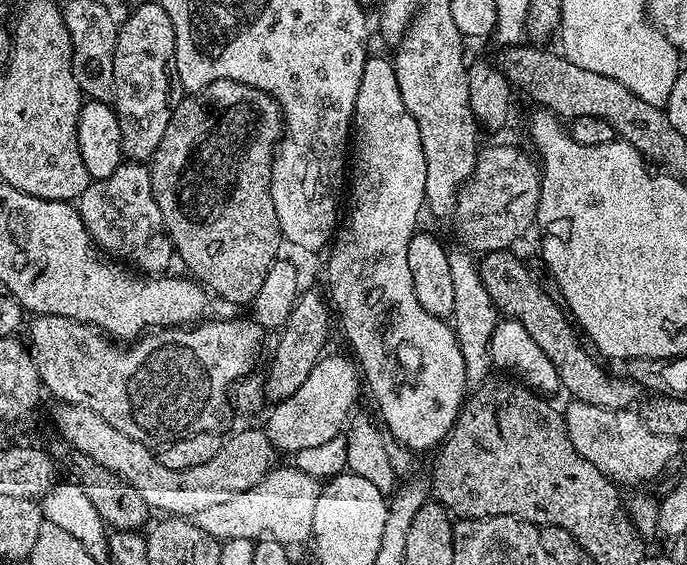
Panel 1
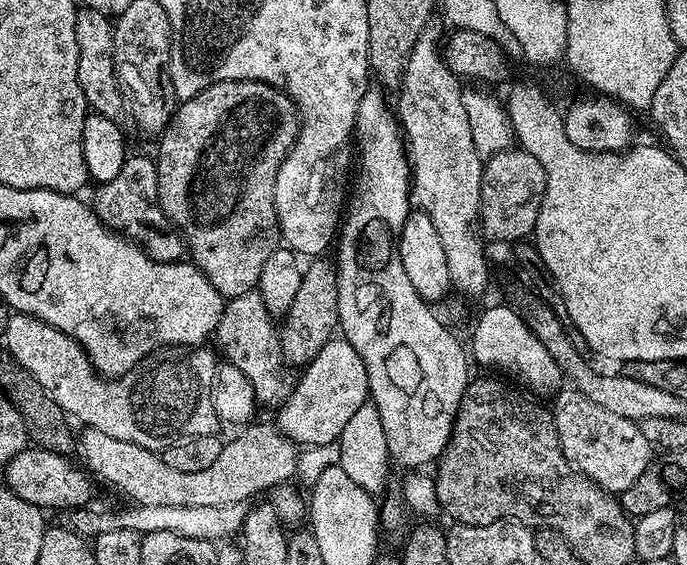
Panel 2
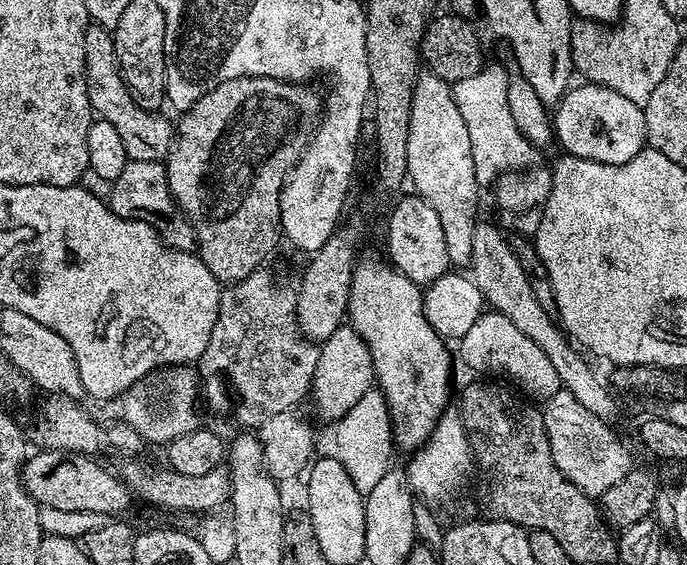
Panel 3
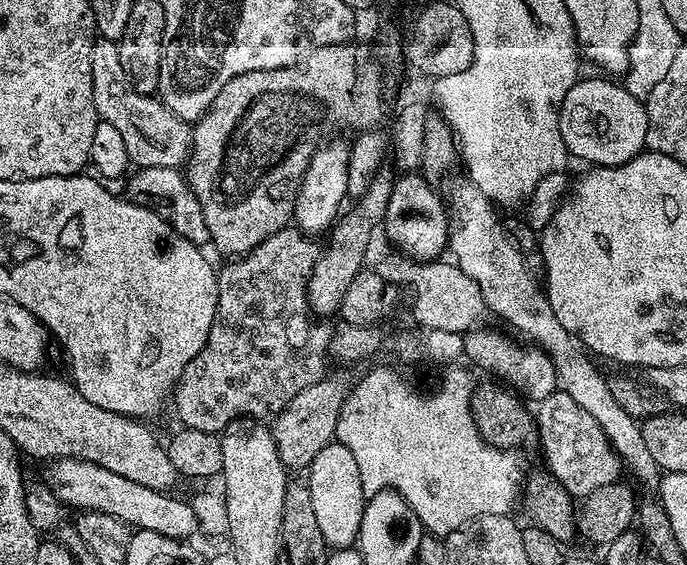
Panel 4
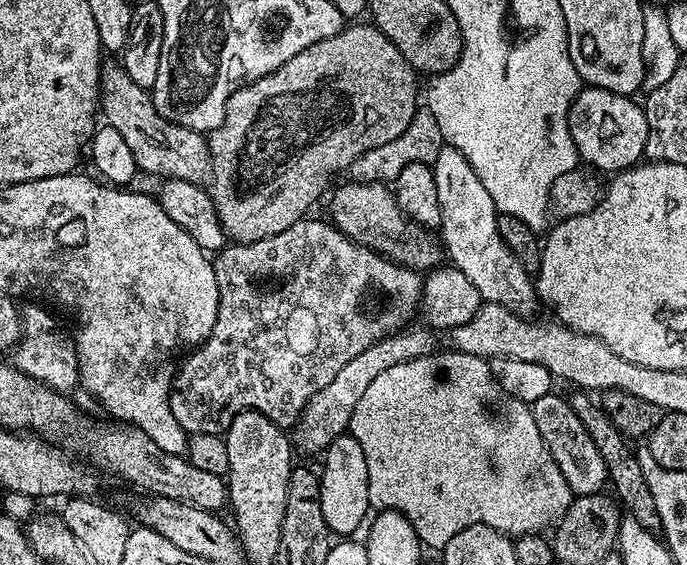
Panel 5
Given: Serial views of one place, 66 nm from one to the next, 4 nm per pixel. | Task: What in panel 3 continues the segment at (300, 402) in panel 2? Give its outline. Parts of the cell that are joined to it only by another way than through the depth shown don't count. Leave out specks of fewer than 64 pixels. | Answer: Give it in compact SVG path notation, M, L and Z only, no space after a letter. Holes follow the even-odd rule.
M340 325L319 347L318 364L312 379L311 400L317 414L329 424L340 420L374 386L375 374L369 348L351 325Z

